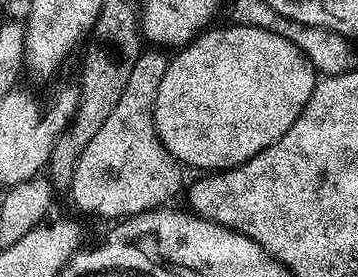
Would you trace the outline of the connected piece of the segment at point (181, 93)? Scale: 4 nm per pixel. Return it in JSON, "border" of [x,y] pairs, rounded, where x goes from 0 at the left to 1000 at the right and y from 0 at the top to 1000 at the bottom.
{"border":[[[603,90],[589,105],[573,105],[534,155],[500,173],[472,209],[464,264],[441,307],[441,350],[430,365],[430,451],[453,523],[464,523],[469,549],[517,606],[550,603],[550,621],[559,625],[634,617],[642,603],[662,603],[687,581],[698,581],[732,538],[765,523],[765,509],[785,502],[799,480],[799,466],[810,466],[810,451],[821,451],[821,437],[832,437],[832,408],[844,408],[855,365],[866,365],[866,336],[877,336],[888,296],[888,267],[880,245],[872,242],[855,191],[832,162],[821,162],[799,134],[782,134],[743,105],[684,90],[656,94],[612,97],[612,90]]]}

